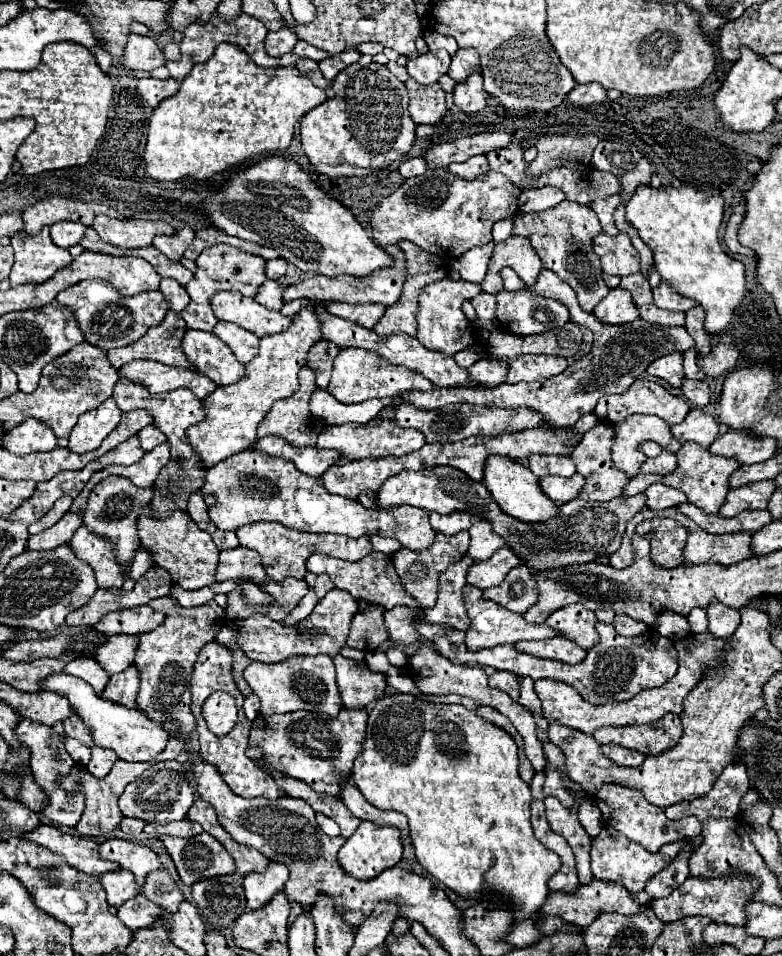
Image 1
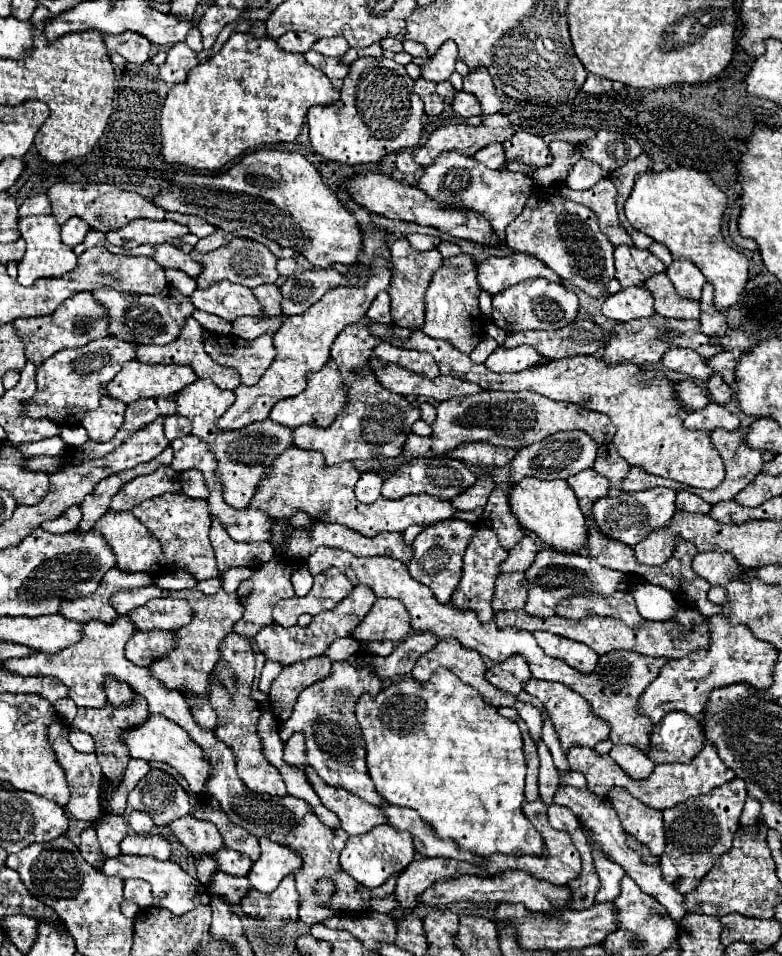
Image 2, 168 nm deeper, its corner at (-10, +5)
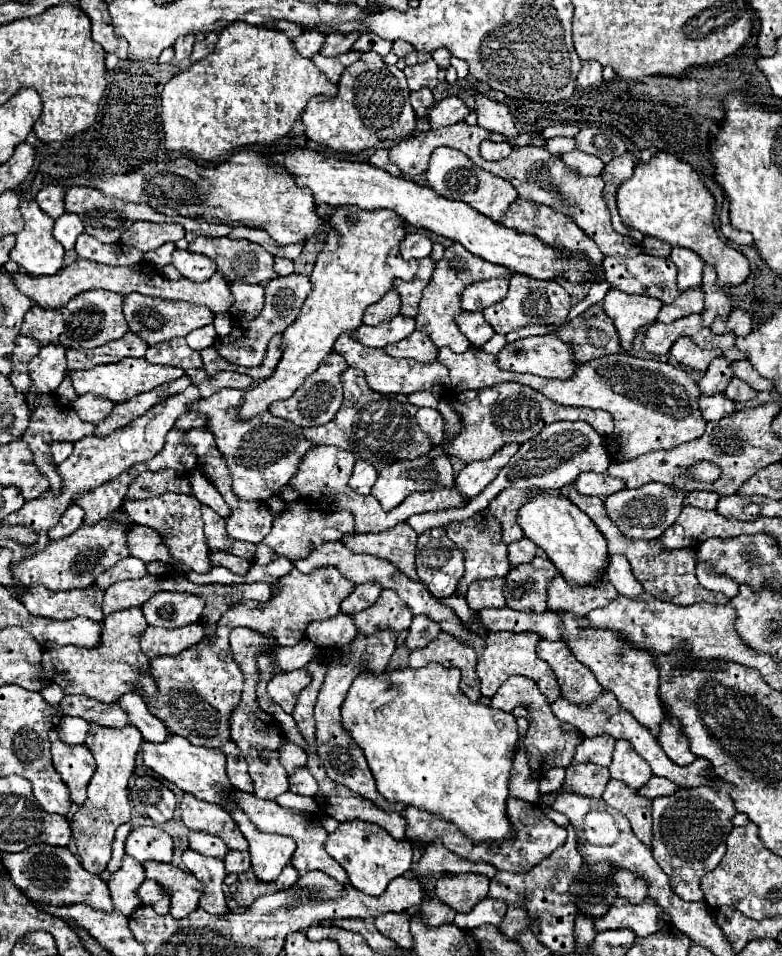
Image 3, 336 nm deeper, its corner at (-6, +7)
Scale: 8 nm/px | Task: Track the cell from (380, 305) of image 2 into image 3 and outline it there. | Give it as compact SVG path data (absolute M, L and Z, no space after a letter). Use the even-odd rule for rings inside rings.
M390 289L380 301L368 305L364 313L364 323L366 325L378 325L384 321L390 321L400 313L400 297L396 297L396 291Z

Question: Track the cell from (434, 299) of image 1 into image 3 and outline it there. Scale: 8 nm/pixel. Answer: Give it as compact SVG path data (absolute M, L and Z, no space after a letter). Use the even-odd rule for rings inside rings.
M452 243L450 247L446 247L442 261L436 263L434 273L430 283L426 285L424 293L422 293L422 301L420 301L420 309L416 315L416 329L428 333L428 337L434 341L436 347L450 347L454 353L464 353L470 343L464 337L464 333L458 329L454 317L464 313L460 299L462 299L462 291L476 283L476 281L484 281L484 279L492 279L492 277L510 277L512 271L508 271L502 265L494 265L490 261L484 261L482 257L472 255L470 251L466 251L460 243Z

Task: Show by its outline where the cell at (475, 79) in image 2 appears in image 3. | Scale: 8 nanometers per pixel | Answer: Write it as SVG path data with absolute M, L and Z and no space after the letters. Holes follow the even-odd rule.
M472 89L472 97L476 101L476 115L478 115L478 125L484 129L490 129L494 133L502 133L506 137L516 137L518 129L514 127L512 115L508 113L506 105L496 103L482 95L480 91Z

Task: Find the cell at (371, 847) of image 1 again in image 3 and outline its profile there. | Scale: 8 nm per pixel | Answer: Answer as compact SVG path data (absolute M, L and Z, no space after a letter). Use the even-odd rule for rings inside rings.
M366 821L340 823L338 829L330 833L326 841L326 851L332 859L336 859L344 867L352 887L368 895L384 893L386 885L392 879L408 873L412 867L412 843L408 839L398 841L390 837L386 829L374 823L366 823Z

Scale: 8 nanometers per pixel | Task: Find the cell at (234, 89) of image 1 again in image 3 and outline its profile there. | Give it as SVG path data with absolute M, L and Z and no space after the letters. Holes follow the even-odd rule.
M236 21L220 33L218 43L208 57L192 63L186 71L180 71L164 85L160 95L164 145L168 151L184 151L202 161L214 161L226 151L244 145L274 143L290 133L294 121L312 97L336 97L336 93L338 87L330 83L310 59L300 57L284 33Z

